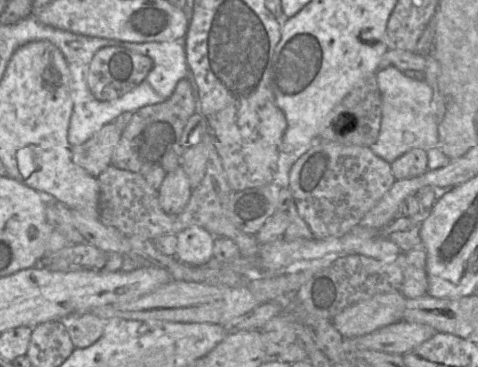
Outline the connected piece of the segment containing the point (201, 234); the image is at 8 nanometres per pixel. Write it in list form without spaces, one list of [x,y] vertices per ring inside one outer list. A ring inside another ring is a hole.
[[[192,226],[180,231],[177,236],[175,257],[189,266],[206,266],[213,257],[216,237],[202,227]]]

